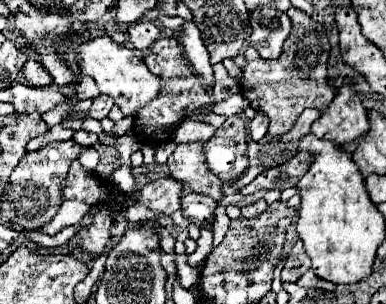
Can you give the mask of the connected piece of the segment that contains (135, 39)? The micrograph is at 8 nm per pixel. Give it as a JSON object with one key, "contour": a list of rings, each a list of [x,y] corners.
{"contour":[[[138,22],[128,28],[128,40],[134,48],[146,50],[160,38],[160,30],[152,22]]]}

